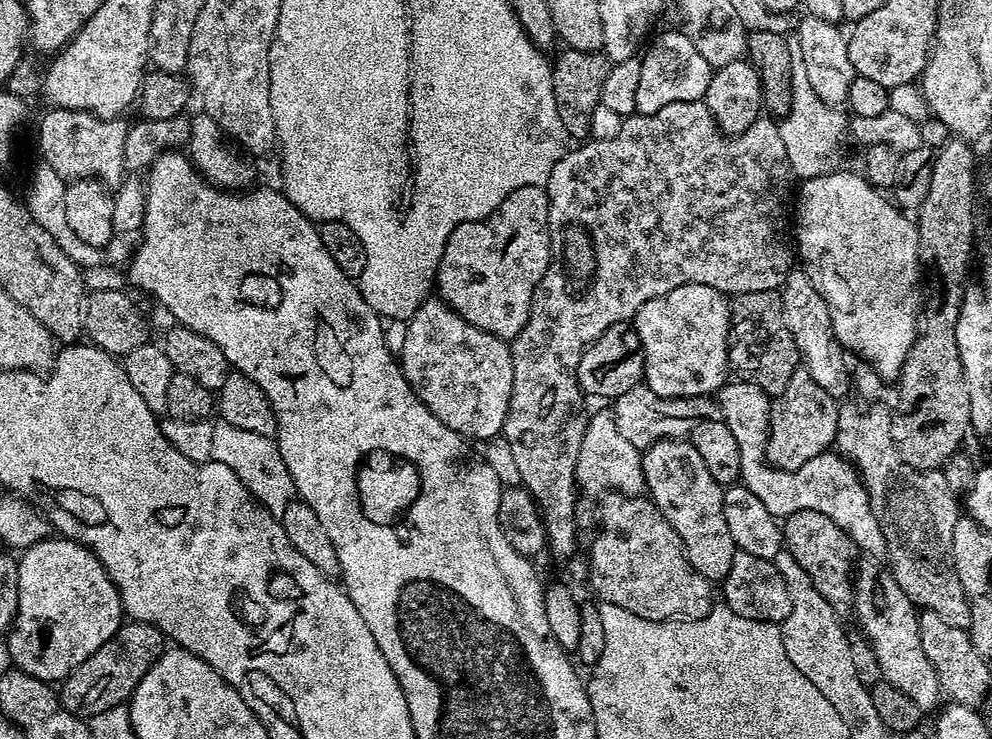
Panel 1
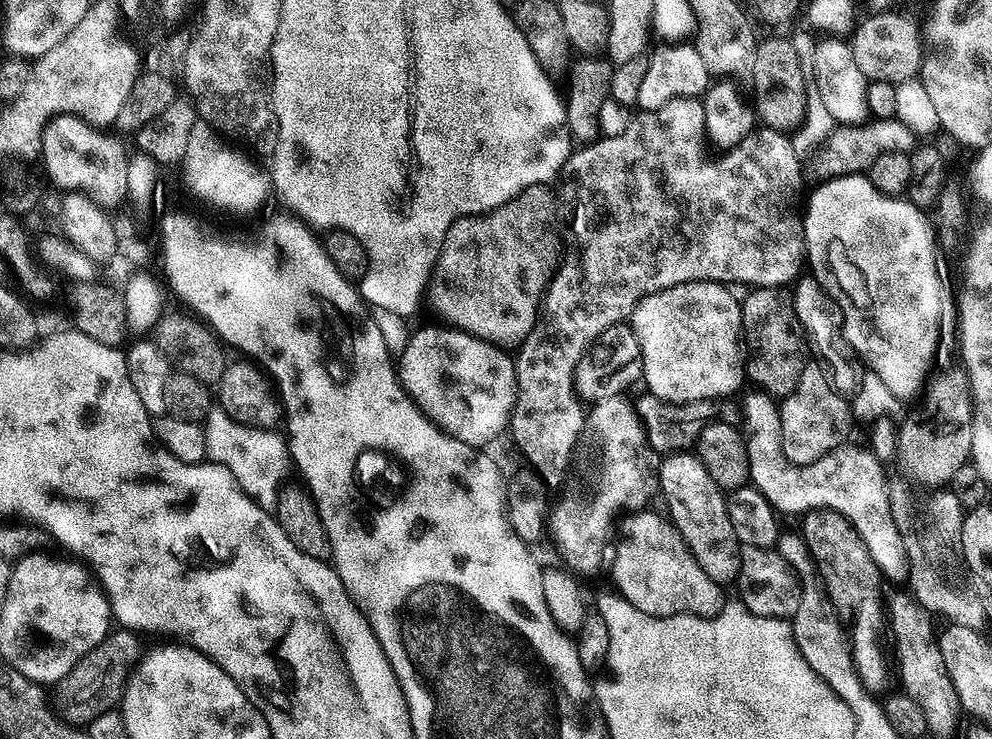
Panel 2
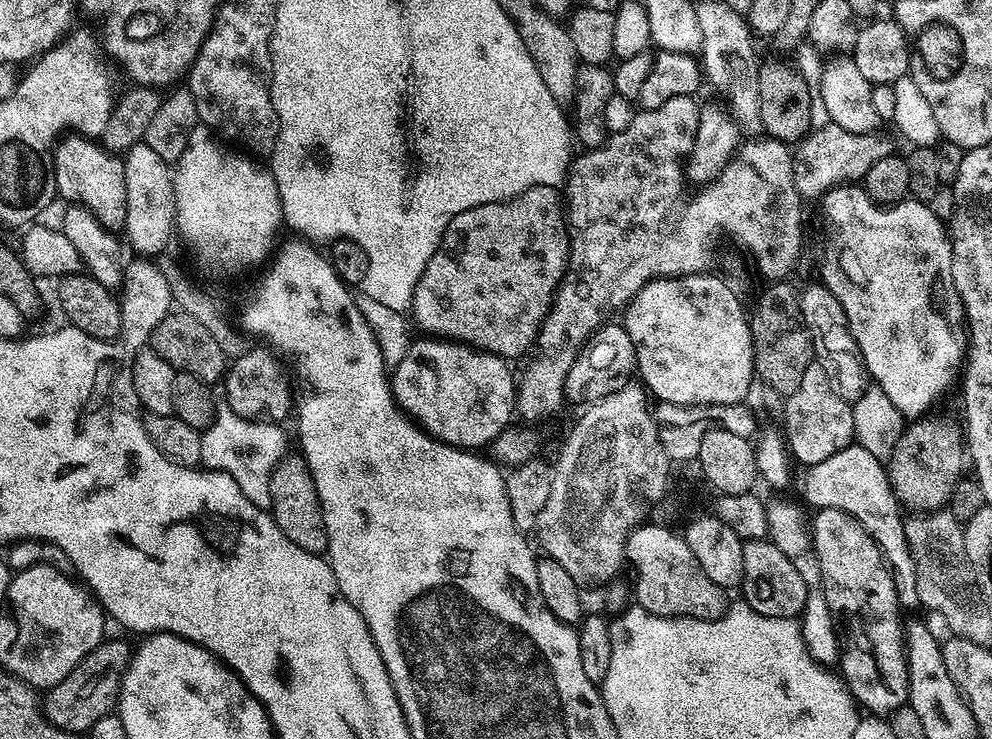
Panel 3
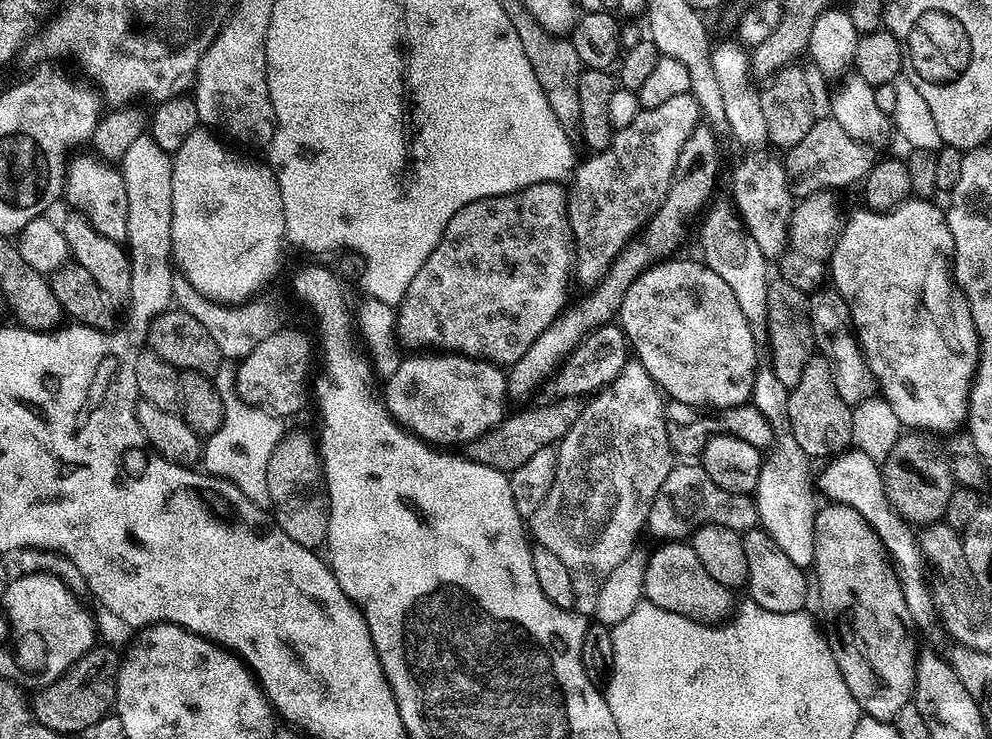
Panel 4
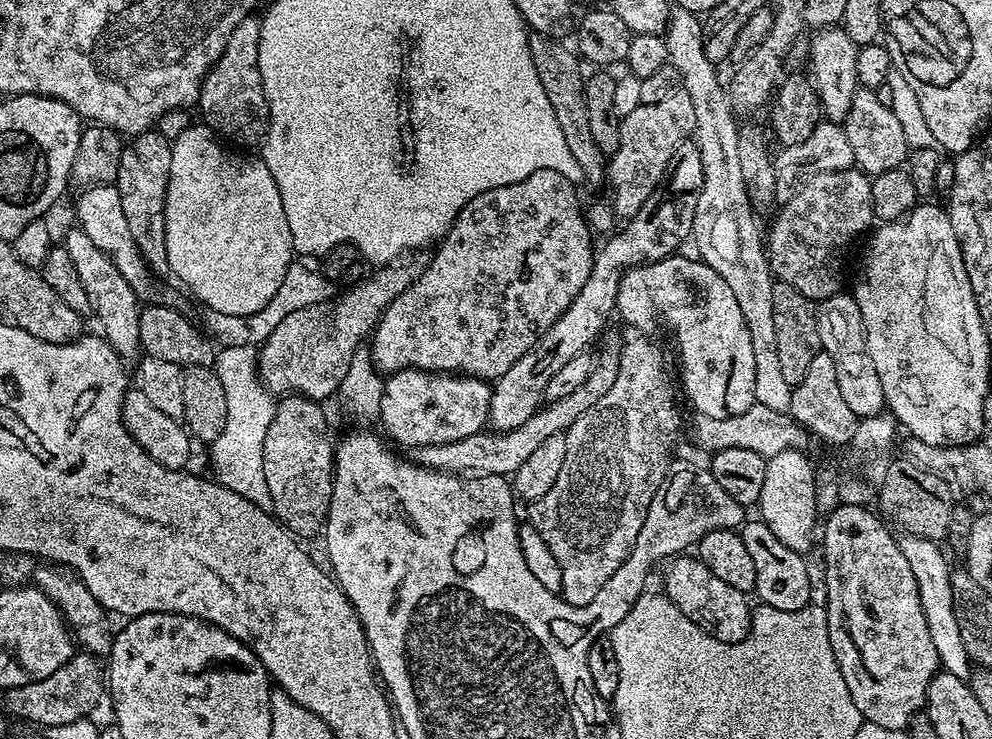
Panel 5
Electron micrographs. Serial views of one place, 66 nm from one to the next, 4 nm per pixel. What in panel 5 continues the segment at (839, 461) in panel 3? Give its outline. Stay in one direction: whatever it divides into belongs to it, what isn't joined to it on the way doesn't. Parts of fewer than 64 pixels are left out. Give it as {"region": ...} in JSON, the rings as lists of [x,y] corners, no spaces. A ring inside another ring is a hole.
{"region":[[[907,534],[899,537],[898,543],[902,554],[906,554],[906,562],[910,562],[910,570],[914,570],[914,582],[918,582],[918,598],[922,602],[922,614],[926,614],[926,626],[930,626],[930,638],[934,641],[934,650],[938,650],[938,658],[943,671],[954,674],[954,678],[968,680],[973,671],[974,662],[968,656],[966,642],[962,642],[962,630],[958,630],[958,618],[954,618],[954,594],[952,593],[953,569],[940,550],[941,545],[935,540],[918,538]]]}

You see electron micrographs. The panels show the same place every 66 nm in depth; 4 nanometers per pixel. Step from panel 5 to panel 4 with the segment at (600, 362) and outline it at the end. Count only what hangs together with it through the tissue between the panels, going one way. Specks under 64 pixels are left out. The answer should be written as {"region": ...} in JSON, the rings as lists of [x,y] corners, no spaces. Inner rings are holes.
{"region":[[[563,396],[548,404],[534,405],[519,409],[522,411],[514,416],[509,415],[495,428],[465,445],[465,457],[480,465],[490,466],[492,469],[510,474],[518,466],[522,466],[527,459],[532,458],[538,450],[553,447],[563,440],[571,426],[574,426],[581,417],[584,402],[579,396]]]}

